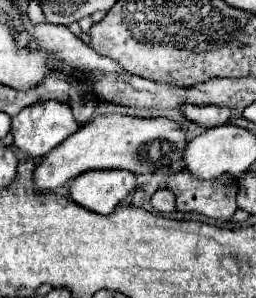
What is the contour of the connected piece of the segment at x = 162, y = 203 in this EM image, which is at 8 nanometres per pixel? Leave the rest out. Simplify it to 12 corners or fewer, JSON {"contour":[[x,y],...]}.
{"contour":[[156,190],[152,206],[160,212],[174,210],[174,194]]}

